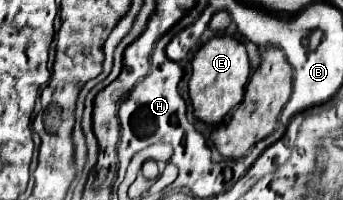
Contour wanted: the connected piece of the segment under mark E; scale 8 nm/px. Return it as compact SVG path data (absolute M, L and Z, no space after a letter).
M229 36L211 38L199 52L193 56L193 74L189 80L189 98L193 104L193 114L211 126L219 126L227 114L241 104L245 94L245 84L249 80L249 58L241 42Z

